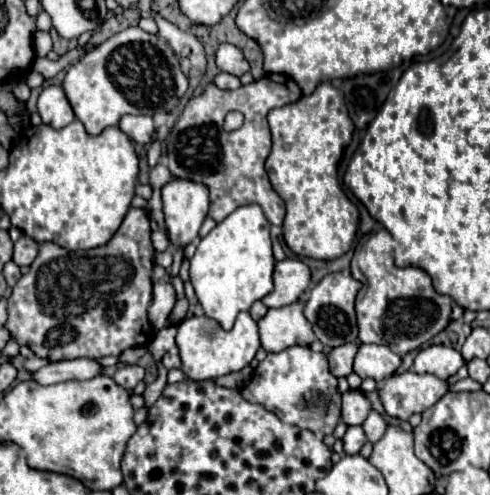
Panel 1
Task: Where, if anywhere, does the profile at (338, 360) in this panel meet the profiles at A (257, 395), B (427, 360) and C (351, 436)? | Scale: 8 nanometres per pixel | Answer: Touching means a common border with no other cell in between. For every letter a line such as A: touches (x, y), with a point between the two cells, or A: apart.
A: touches (329, 367)
B: apart
C: apart

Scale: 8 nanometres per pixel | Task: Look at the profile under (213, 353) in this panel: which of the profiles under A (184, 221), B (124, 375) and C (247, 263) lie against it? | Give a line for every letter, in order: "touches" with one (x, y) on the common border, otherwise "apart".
A: apart
B: apart
C: touches (220, 324)

